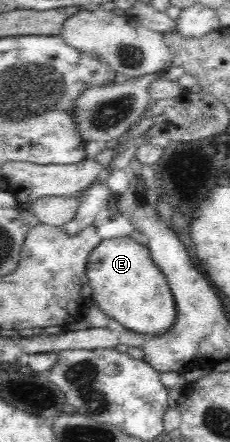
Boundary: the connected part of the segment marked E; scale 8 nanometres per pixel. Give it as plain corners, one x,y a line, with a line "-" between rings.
136,236
101,241
87,261
86,275
97,308
124,329
149,338
174,327
176,304
172,290
161,269
153,263
149,249

